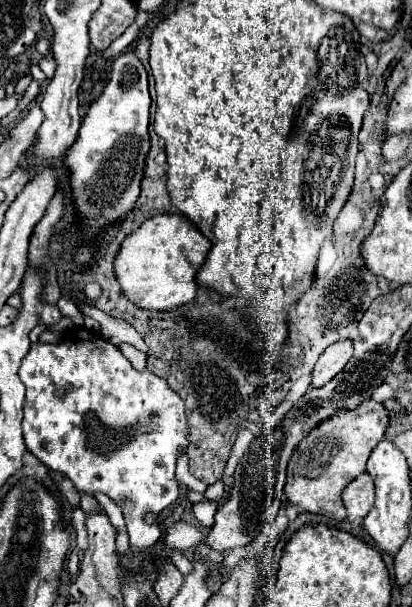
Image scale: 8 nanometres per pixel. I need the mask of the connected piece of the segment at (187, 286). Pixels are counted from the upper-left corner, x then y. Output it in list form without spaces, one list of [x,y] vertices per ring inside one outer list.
[[[165,212],[145,220],[131,236],[121,244],[115,258],[115,276],[123,294],[139,308],[147,310],[173,310],[187,302],[193,302],[197,294],[197,272],[205,262],[211,242],[199,232],[199,228],[183,214]]]

